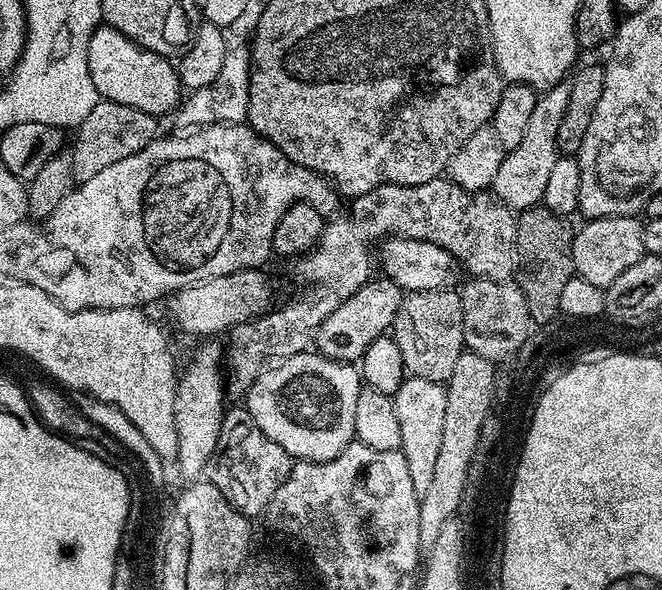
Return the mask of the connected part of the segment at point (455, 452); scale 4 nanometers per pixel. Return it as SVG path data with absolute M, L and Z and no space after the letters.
M465 351L454 365L454 374L450 374L447 382L446 419L442 425L442 443L438 450L438 459L434 462L434 474L426 494L420 496L418 510L418 542L421 549L427 550L434 546L438 533L446 522L452 520L456 503L460 500L460 489L463 488L465 465L476 442L477 428L483 419L484 410L488 405L491 392L491 380L498 374L493 361L482 358L482 354Z

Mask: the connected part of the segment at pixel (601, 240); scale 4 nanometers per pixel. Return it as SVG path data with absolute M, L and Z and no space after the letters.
M606 216L597 220L585 219L583 223L581 228L575 229L572 238L574 273L606 290L622 270L634 266L638 258L646 255L642 246L643 223L636 216Z

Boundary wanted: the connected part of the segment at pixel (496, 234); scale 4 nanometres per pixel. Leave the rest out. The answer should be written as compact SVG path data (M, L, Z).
M437 178L418 186L383 184L355 197L351 204L352 209L345 216L333 215L325 223L318 242L295 261L297 278L308 285L281 308L273 307L263 316L255 316L231 329L227 337L228 356L226 352L229 397L243 397L270 362L309 351L316 329L322 326L324 319L368 283L374 272L374 245L390 236L408 236L442 246L469 277L513 279L517 213L491 191L471 192L450 179Z

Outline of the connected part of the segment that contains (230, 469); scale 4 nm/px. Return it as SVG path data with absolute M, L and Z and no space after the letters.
M229 407L222 418L222 430L218 434L214 454L204 468L204 476L211 484L218 486L218 490L222 490L230 506L234 506L243 516L255 518L267 509L278 486L286 482L293 463L293 457L288 456L278 442L266 438L266 434L258 430L247 407Z

